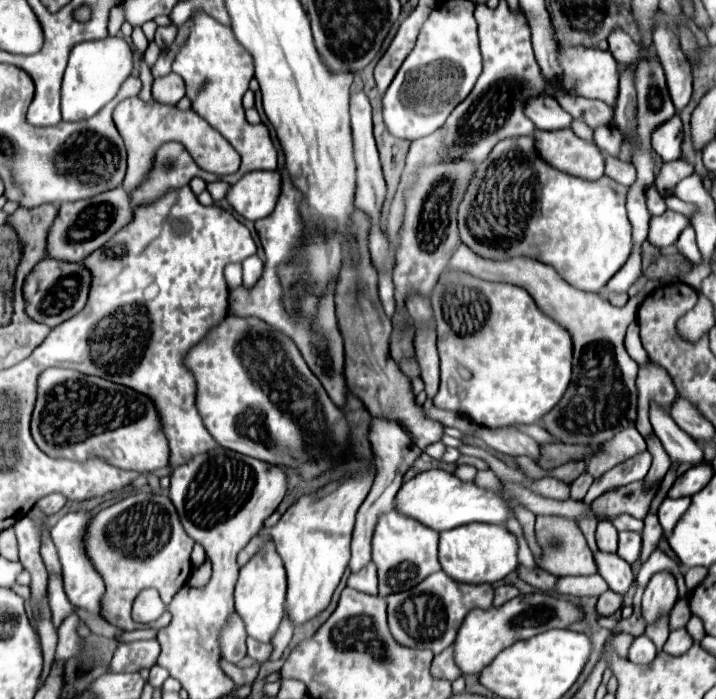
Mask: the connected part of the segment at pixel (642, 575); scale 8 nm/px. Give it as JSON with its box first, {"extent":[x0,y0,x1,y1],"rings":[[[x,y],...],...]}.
{"extent":[636,548,688,598],"rings":[[[660,548],[658,550],[654,550],[652,554],[650,554],[650,558],[642,564],[642,568],[640,568],[640,572],[638,572],[638,576],[636,576],[636,586],[640,586],[640,588],[646,588],[646,584],[648,584],[648,580],[656,574],[656,572],[670,572],[670,574],[674,574],[674,578],[676,578],[676,584],[678,584],[678,592],[680,592],[680,598],[686,598],[688,594],[686,594],[686,586],[684,586],[684,576],[682,576],[682,570],[680,570],[680,566],[672,560],[672,558],[668,558]]]}

